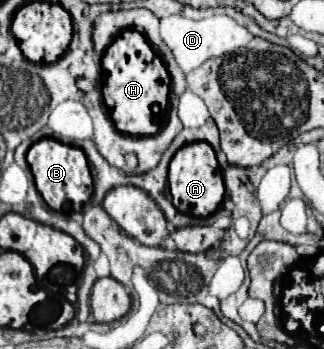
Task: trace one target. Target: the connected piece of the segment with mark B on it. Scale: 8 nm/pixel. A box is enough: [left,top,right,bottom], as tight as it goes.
[28,138,92,214]

